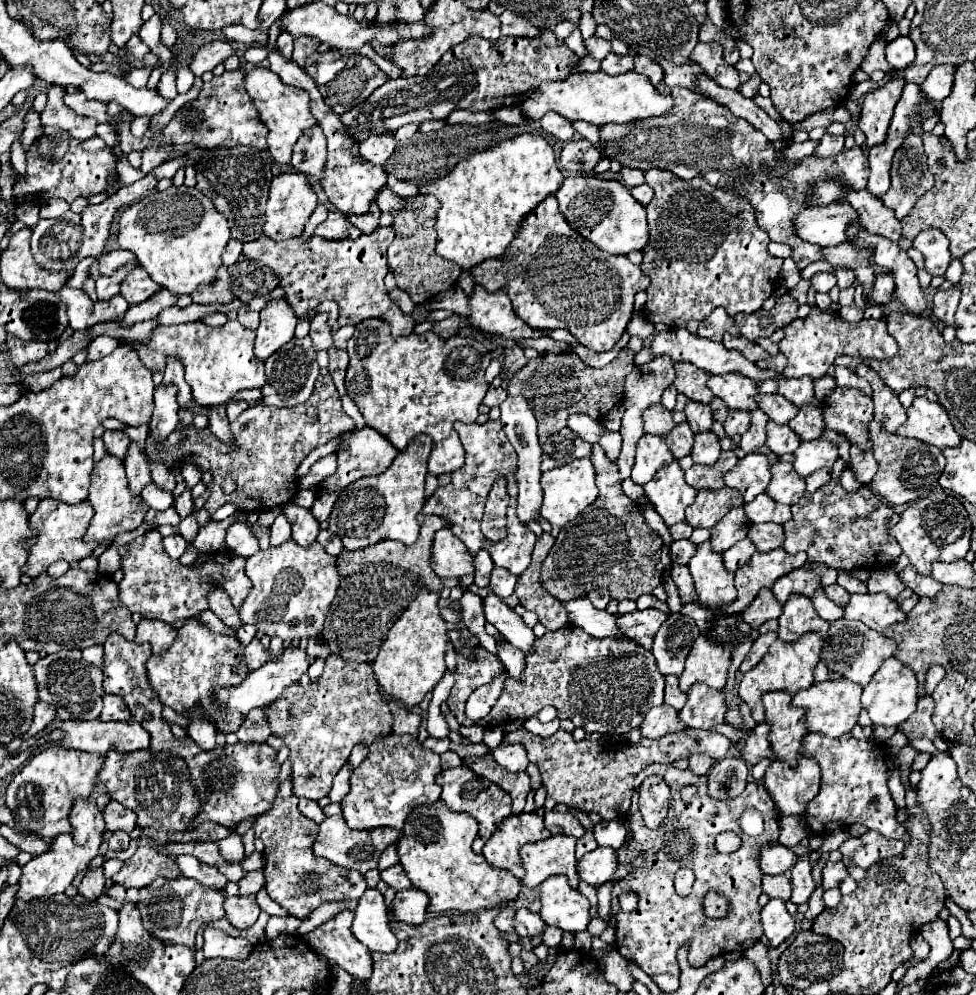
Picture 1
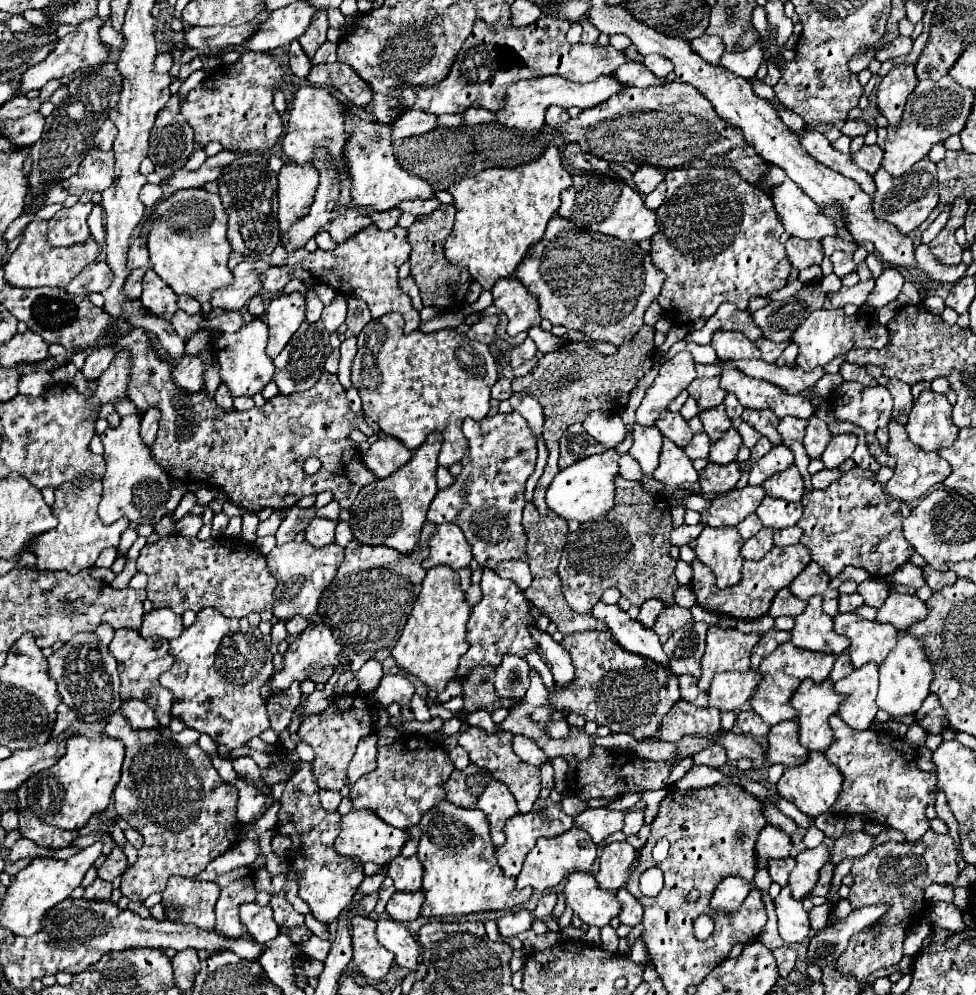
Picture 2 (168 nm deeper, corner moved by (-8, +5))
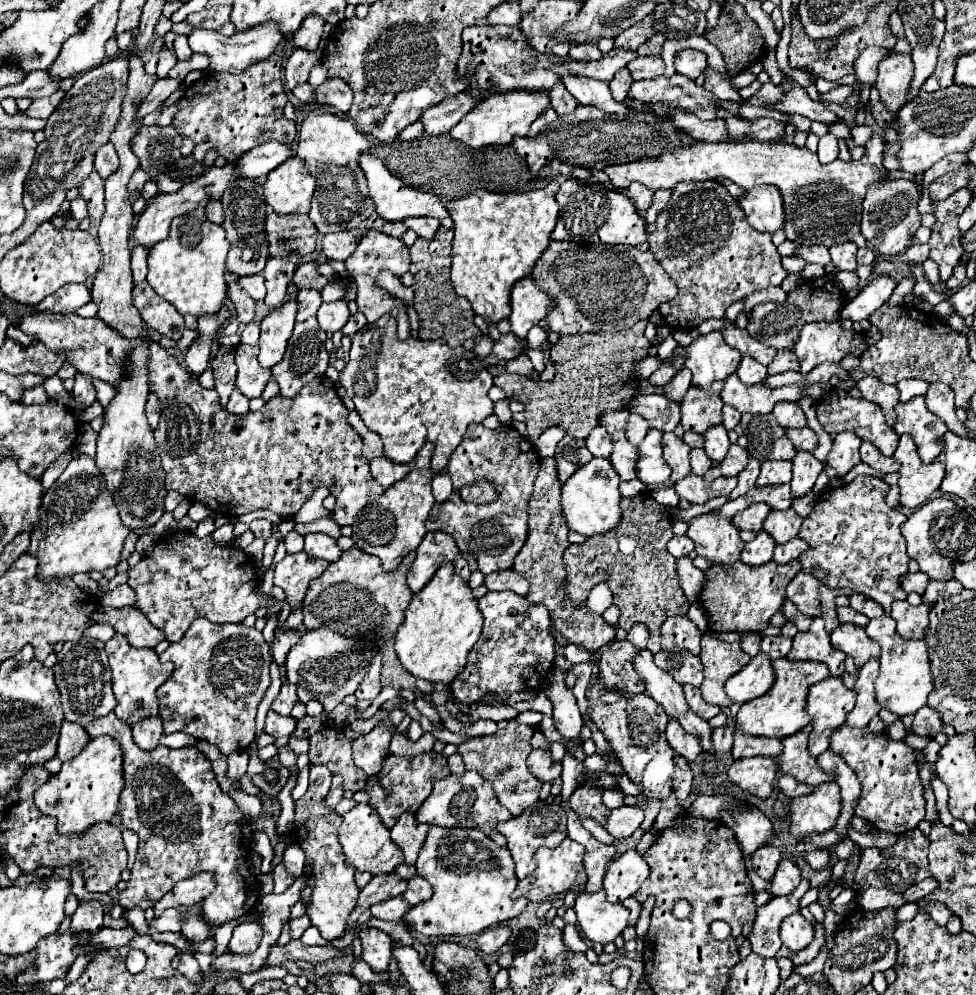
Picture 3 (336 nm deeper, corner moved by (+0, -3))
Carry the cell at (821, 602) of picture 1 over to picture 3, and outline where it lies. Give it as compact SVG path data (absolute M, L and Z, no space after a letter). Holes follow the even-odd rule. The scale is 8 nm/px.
M881 616L875 620L869 620L865 626L865 632L871 640L879 642L881 646L881 672L875 680L875 692L877 702L895 712L897 716L915 714L919 708L927 704L927 696L933 690L933 676L931 676L931 664L929 664L929 648L923 640L907 640L897 634L895 620L891 616Z

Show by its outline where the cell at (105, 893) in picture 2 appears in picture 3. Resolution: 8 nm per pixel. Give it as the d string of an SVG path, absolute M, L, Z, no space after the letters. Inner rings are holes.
M83 902L71 916L71 932L95 934L103 928L103 908L99 902Z

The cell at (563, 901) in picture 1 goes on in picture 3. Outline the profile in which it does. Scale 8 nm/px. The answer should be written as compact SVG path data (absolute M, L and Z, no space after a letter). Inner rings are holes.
M599 890L597 894L581 892L575 902L575 912L577 924L583 934L591 942L601 946L615 942L615 938L627 928L627 908L623 908L623 904L607 902L603 890Z

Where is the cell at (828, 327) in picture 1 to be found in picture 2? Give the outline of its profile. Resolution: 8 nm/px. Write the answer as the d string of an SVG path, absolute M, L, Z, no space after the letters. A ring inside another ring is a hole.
M841 308L837 310L815 310L809 318L793 332L791 338L799 346L799 356L795 364L803 370L813 370L817 366L827 366L833 358L845 356L851 348L885 348L889 342L889 332L885 326L877 322L877 318L869 314L853 314L845 316Z

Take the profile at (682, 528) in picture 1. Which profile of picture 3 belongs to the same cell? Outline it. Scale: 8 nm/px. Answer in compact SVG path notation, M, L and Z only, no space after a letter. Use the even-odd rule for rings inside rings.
M675 536L675 538L667 544L667 550L669 550L671 556L683 558L683 556L687 556L687 554L693 550L693 542L691 542L687 536Z

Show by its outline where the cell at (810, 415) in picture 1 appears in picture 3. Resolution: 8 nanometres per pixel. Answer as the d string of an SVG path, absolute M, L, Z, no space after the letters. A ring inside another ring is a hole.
M797 452L793 458L793 480L791 480L791 496L801 498L811 492L817 476L821 474L823 464L809 452Z

